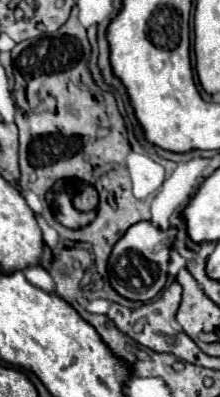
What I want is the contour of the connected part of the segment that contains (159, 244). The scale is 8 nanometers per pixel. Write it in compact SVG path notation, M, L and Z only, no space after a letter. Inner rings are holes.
M149 221L135 223L127 229L127 233L115 243L109 257L109 283L111 287L129 301L151 301L167 281L167 265L169 265L169 247L175 237L175 229L161 231L153 227Z

